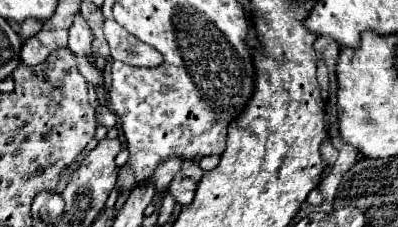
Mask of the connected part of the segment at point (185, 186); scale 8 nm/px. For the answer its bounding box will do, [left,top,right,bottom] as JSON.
[169,175,197,207]

